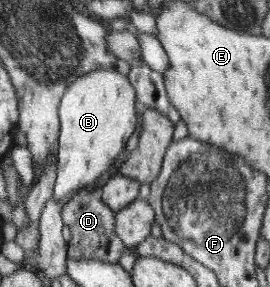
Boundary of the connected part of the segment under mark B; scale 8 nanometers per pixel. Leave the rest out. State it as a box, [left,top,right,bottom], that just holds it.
[52,68,139,201]

